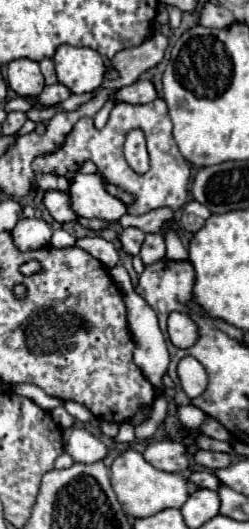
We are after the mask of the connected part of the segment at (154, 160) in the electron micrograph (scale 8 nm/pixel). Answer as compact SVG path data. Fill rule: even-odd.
M157 98L157 100L153 100L149 104L141 104L141 106L117 104L111 110L111 116L109 116L105 128L101 128L101 130L93 128L91 118L81 118L73 126L73 130L69 132L65 146L59 152L53 152L45 158L35 158L33 170L35 172L57 172L57 174L63 174L65 178L71 178L77 170L77 136L79 136L79 162L85 162L87 158L93 160L97 164L97 168L101 170L101 174L109 182L119 184L127 192L135 194L135 198L143 198L143 202L135 202L133 206L129 206L129 214L145 214L145 212L151 212L155 208L165 208L165 206L171 210L179 210L185 206L187 194L189 194L191 166L181 156L181 152L173 140L171 120L167 114L167 104L163 100ZM131 128L141 128L145 132L145 138L147 138L147 150L151 156L151 170L143 176L137 176L129 168L129 164L125 162L125 156L123 156L123 140Z

